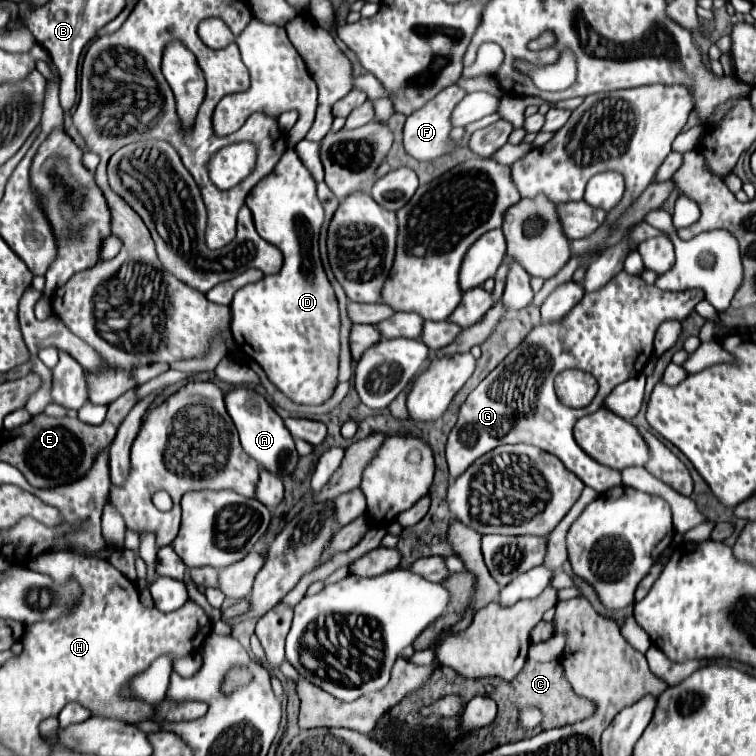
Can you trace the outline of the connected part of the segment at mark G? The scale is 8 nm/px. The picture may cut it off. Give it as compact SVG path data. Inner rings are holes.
M626 272L616 274L598 294L584 294L584 298L578 302L578 306L574 306L574 310L570 310L570 314L558 322L556 326L546 326L540 324L536 326L526 338L524 342L514 348L480 384L478 388L474 388L466 402L460 406L458 412L458 422L452 428L450 436L448 436L448 444L446 444L446 460L448 460L448 470L450 476L456 478L458 474L462 474L476 458L480 458L482 454L494 450L500 444L532 444L538 446L550 454L554 454L556 458L562 460L562 464L574 472L586 486L594 488L596 492L608 492L614 486L622 484L622 476L620 470L614 470L610 466L604 466L600 462L596 462L594 458L590 458L584 450L580 450L580 446L576 444L574 436L572 436L572 428L576 424L576 420L580 420L586 414L592 414L594 410L598 410L604 402L604 398L622 382L626 382L628 378L638 376L646 362L652 356L652 342L654 342L654 334L658 330L658 326L666 320L686 320L688 314L692 312L694 306L704 300L702 290L686 290L686 292L662 292L656 286L648 286L642 282L640 276L630 276ZM566 368L578 368L584 372L590 372L598 384L600 390L596 394L596 398L580 410L568 408L564 404L560 404L560 400L556 398L554 392L554 376Z

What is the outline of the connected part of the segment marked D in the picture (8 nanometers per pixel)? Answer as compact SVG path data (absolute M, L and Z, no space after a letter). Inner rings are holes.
M292 148L280 158L274 174L268 174L264 182L254 186L246 198L246 206L252 210L258 234L280 248L284 254L284 266L274 276L264 276L256 284L246 284L234 294L230 304L232 336L236 346L254 358L270 382L296 404L324 404L332 398L338 386L338 360L340 360L340 310L334 296L334 288L324 272L318 238L324 222L324 208L316 196L316 180L310 170L302 164Z

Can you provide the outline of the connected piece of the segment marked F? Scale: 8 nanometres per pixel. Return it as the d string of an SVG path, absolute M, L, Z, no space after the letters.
M450 86L446 90L442 90L430 104L426 104L422 110L416 110L414 114L408 116L406 120L406 126L404 126L404 150L416 158L416 160L422 160L422 162L428 162L428 160L436 160L444 154L450 154L450 152L456 152L458 146L456 146L456 140L450 138L450 130L452 130L452 110L454 106L466 96L466 92L460 88L460 86Z

